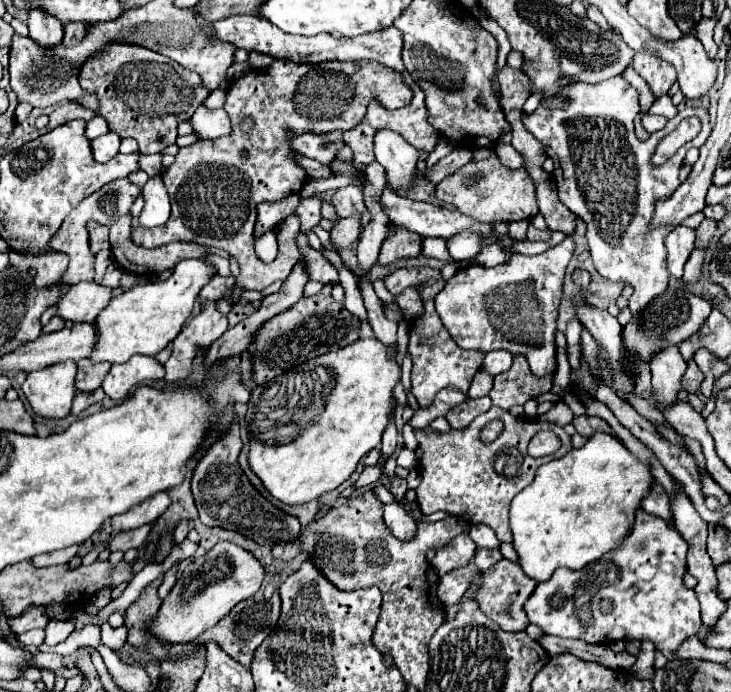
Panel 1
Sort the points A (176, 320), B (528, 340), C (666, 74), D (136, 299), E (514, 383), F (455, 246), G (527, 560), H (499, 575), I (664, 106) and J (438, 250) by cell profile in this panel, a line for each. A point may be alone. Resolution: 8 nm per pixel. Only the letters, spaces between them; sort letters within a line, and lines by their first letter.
A D
B
C
E
F
G
H
I
J

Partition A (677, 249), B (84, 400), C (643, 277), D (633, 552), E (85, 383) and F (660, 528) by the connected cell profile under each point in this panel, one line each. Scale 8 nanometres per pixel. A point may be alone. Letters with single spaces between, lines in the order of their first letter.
A
B
C
D F
E

